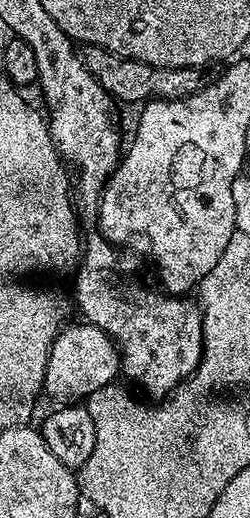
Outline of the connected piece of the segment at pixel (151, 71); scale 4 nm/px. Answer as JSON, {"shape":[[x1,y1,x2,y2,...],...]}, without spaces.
{"shape":[[89,45,86,48,83,51,85,64,92,70,94,77,105,86,106,91,120,102,122,99,125,103,141,105,158,97,182,99,184,95,199,91,203,86,203,71,199,67,154,65,144,63,141,59,117,55,105,47]]}

